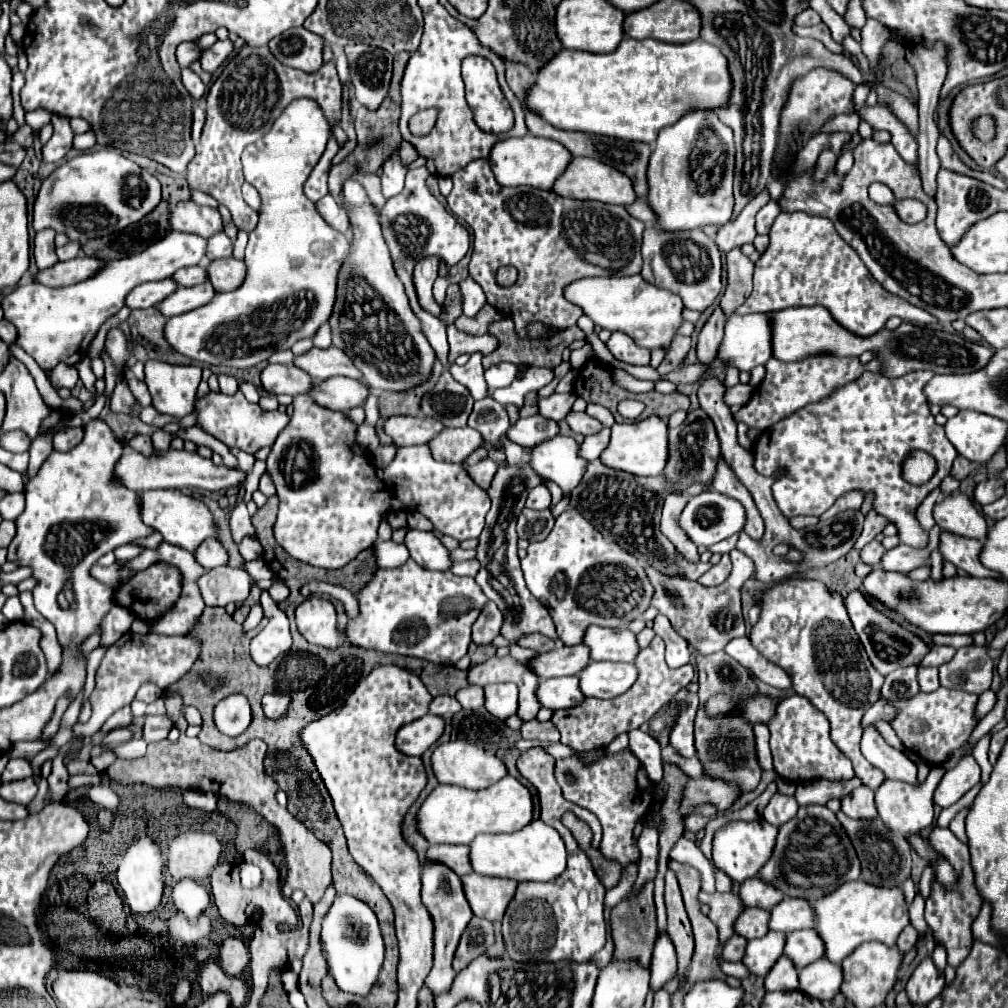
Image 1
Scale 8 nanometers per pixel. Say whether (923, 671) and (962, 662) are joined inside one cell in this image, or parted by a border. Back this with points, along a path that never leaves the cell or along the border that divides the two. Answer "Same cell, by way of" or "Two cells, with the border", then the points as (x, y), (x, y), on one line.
Two cells, with the border (937, 668), (939, 670), (939, 679), (941, 687)

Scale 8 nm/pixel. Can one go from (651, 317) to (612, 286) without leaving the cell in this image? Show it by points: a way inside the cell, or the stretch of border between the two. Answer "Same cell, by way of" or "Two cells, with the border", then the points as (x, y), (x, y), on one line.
Same cell, by way of (651, 319)

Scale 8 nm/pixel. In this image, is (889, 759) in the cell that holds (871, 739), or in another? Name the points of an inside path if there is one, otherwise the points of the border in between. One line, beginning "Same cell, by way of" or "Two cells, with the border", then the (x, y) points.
Same cell, by way of (878, 754)

